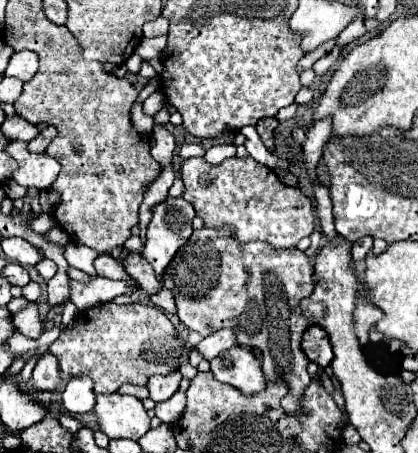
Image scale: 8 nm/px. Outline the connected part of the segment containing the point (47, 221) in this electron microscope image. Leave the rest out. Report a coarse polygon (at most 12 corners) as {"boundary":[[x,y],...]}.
{"boundary":[[45,213],[32,221],[32,229],[46,233],[56,226],[55,219]]}

